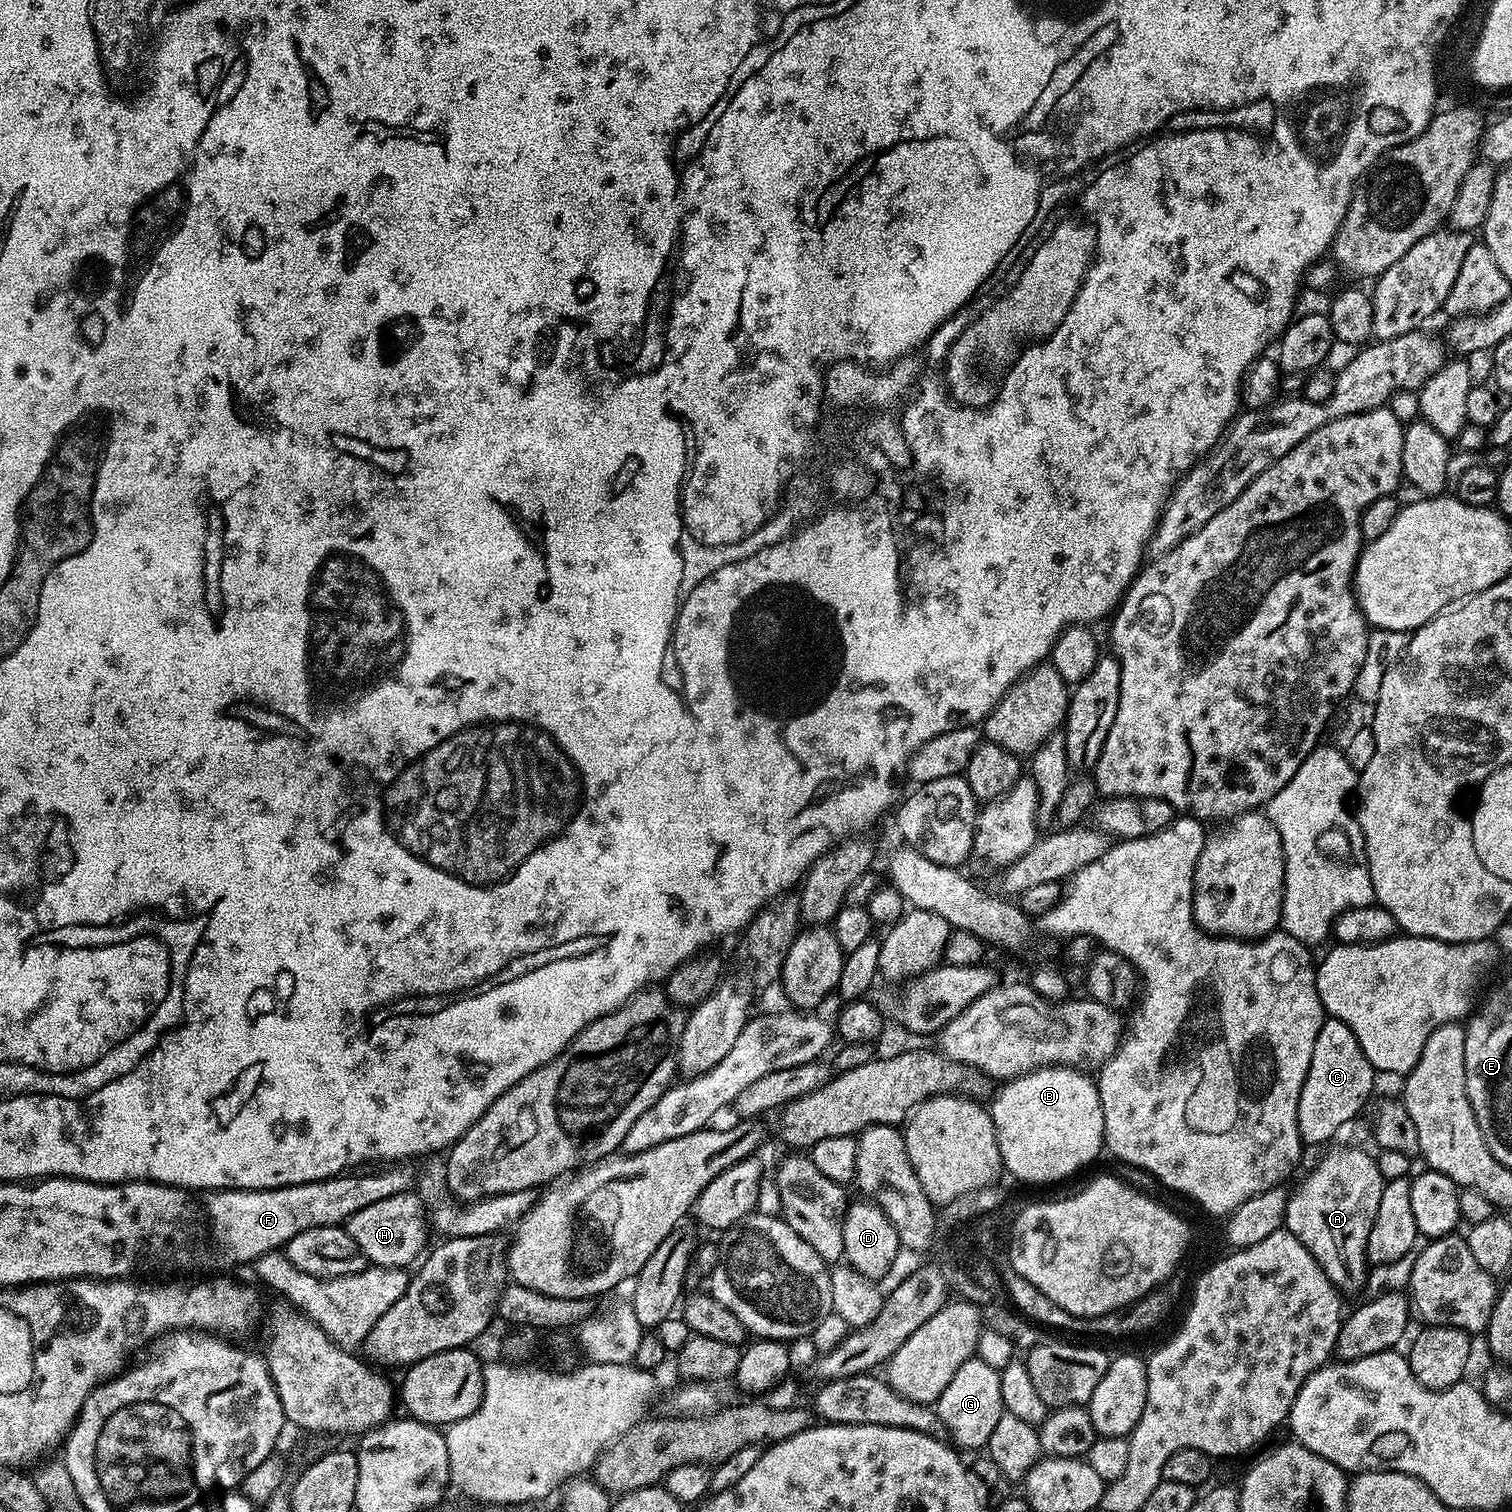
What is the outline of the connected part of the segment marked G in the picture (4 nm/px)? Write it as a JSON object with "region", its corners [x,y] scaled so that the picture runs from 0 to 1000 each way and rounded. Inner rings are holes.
{"region":[[[647,898],[636,901],[636,903],[634,903],[634,909],[628,911],[628,916],[626,917],[626,919],[623,919],[618,931],[623,938],[625,948],[628,950],[630,949],[629,954],[633,958],[653,958],[655,948],[657,948],[657,943],[660,943],[660,938],[665,935],[661,907],[657,903],[652,903],[652,901]]]}

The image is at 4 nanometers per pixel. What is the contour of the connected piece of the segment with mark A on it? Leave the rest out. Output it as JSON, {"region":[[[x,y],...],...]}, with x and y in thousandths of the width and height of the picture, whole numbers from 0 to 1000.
{"region":[[[879,759],[876,765],[870,770],[870,773],[863,779],[860,783],[858,788],[855,788],[852,792],[852,797],[849,801],[849,812],[856,816],[856,819],[858,819],[858,821],[861,821],[861,824],[864,824],[864,827],[866,827],[866,829],[869,829],[869,832],[872,835],[872,837],[874,837],[874,840],[877,843],[877,845],[880,845],[880,848],[882,850],[884,854],[891,856],[891,854],[899,854],[902,851],[903,842],[905,841],[905,830],[903,829],[903,821],[906,819],[906,811],[909,811],[909,806],[911,803],[911,795],[914,795],[914,787],[917,781],[914,779],[914,776],[910,771],[910,765],[908,763],[901,762],[899,759],[881,759]]]}

